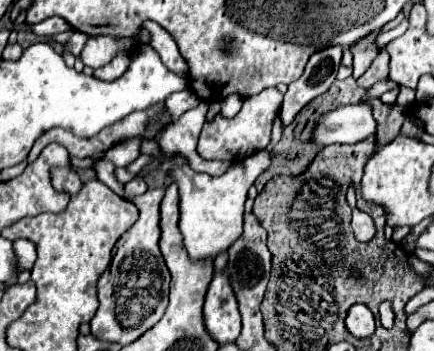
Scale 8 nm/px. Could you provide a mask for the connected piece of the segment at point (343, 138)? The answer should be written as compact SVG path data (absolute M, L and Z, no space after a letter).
M364 103L338 107L328 115L322 115L314 131L314 137L320 145L332 145L332 143L352 145L376 135L378 135L378 123L372 117L372 109Z

